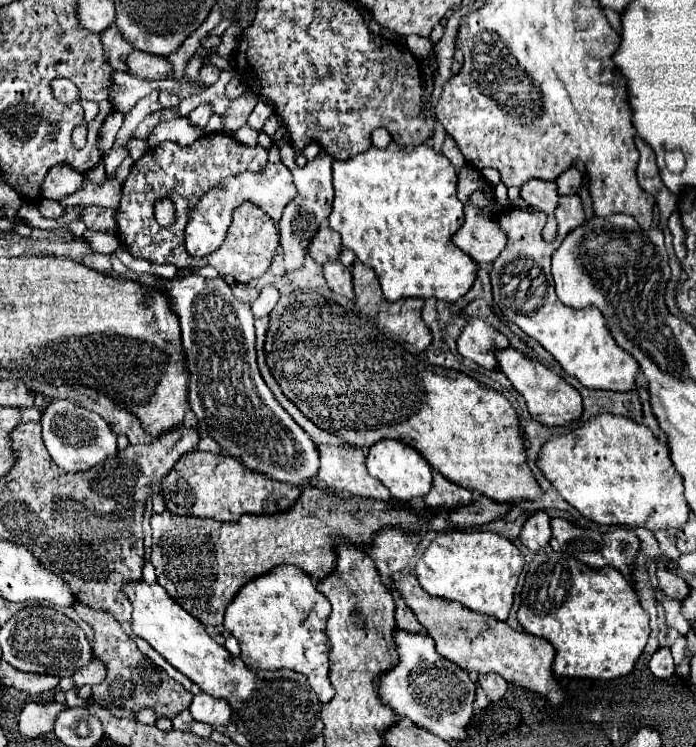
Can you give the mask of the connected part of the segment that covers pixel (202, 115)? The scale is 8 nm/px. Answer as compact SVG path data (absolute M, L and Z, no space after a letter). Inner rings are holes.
M201 103L197 109L193 109L193 111L189 113L189 119L191 119L193 125L197 125L197 127L203 129L203 127L207 125L207 121L211 119L211 115L213 115L211 103Z

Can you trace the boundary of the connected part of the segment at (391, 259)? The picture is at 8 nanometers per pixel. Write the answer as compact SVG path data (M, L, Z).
M391 143L385 149L369 151L345 161L333 161L333 211L329 227L343 239L343 247L351 249L357 259L369 265L381 283L387 301L405 297L435 297L441 301L461 299L473 285L477 265L467 253L451 243L451 235L463 223L463 203L457 199L457 173L451 161L427 145L407 147Z

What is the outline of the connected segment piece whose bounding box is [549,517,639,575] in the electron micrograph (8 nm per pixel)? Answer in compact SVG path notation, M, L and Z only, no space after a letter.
M553 517L551 519L551 531L553 531L553 537L551 537L549 545L553 547L553 551L557 551L561 555L575 557L575 559L579 559L581 563L585 563L593 569L611 565L617 571L621 571L623 575L629 575L631 569L633 569L639 541L637 541L637 537L631 529L619 527L619 529L607 531L607 533L601 533L601 531L593 531L593 529L581 529L581 527L575 527L573 523L569 523L567 519Z

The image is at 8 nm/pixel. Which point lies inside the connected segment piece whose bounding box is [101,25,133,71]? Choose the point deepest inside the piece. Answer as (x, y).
(116, 49)

